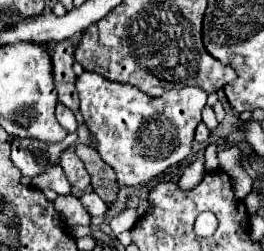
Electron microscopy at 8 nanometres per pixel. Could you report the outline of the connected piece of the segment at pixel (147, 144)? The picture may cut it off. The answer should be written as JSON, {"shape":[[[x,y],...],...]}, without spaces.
{"shape":[[[84,71],[76,89],[80,93],[80,111],[90,133],[98,139],[100,157],[114,167],[120,187],[138,185],[164,173],[168,167],[184,161],[192,149],[196,125],[202,121],[202,109],[208,93],[200,87],[182,87],[162,97],[148,97],[128,83],[112,83],[102,75]]]}

